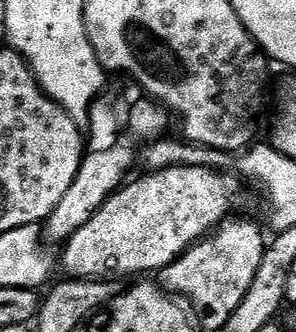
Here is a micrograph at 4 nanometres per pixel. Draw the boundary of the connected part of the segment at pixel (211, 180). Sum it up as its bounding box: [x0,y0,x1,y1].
[61,167,244,279]

